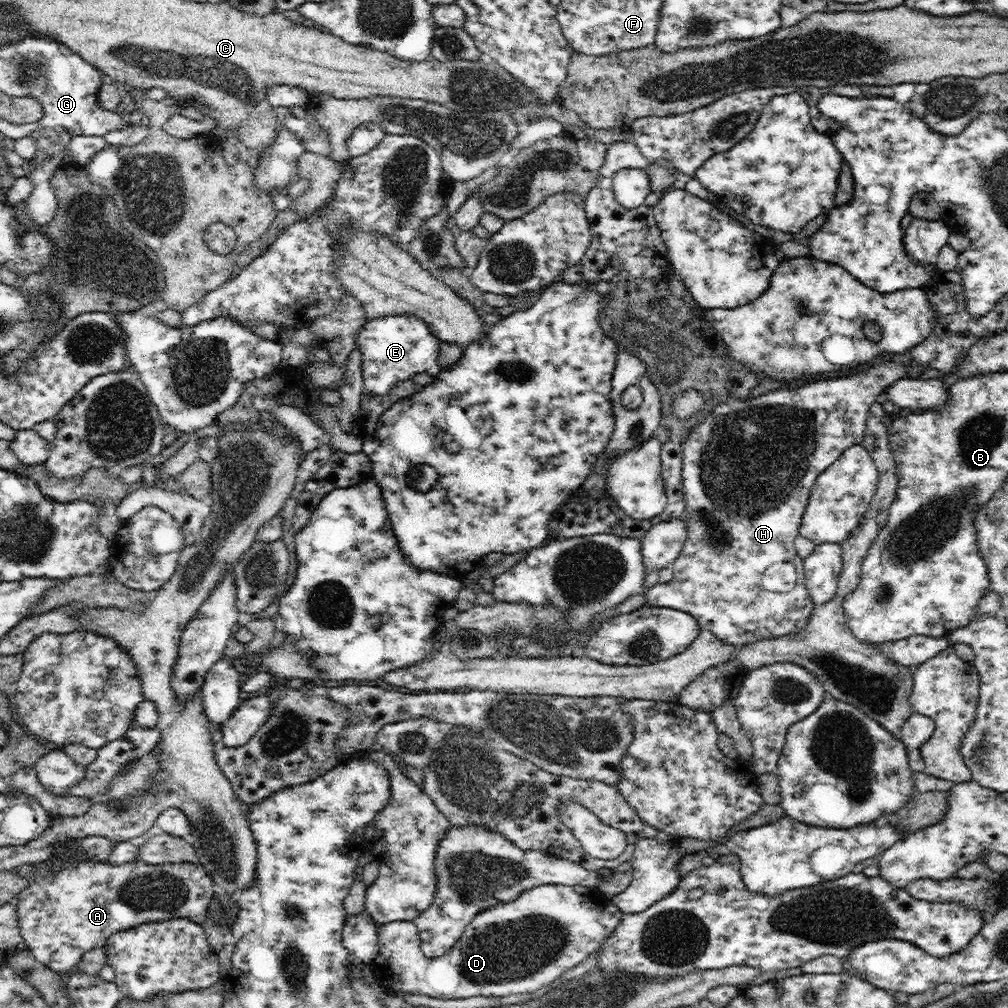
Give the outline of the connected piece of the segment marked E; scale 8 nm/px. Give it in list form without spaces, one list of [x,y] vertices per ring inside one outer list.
[[[394,315],[379,319],[367,319],[356,337],[361,354],[361,367],[365,390],[374,395],[388,394],[396,384],[408,380],[420,372],[437,370],[439,338],[429,331],[424,319],[416,315]]]

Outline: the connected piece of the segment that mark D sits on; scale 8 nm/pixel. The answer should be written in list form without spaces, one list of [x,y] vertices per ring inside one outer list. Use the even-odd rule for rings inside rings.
[[[544,884],[526,890],[514,900],[495,902],[492,908],[478,912],[474,920],[468,923],[460,940],[440,958],[424,956],[419,930],[413,921],[377,925],[378,956],[372,960],[370,968],[376,984],[389,990],[389,994],[395,994],[398,990],[410,994],[427,994],[434,998],[532,994],[558,980],[566,970],[574,968],[590,954],[596,953],[623,916],[613,899],[603,894],[597,886],[580,888],[579,885]]]

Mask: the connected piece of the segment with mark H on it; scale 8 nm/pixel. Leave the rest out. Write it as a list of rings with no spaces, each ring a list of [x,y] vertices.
[[[886,361],[852,376],[817,381],[808,379],[805,384],[776,385],[776,390],[766,392],[766,394],[756,396],[756,398],[748,398],[746,402],[738,400],[738,398],[730,398],[730,400],[718,404],[714,408],[714,412],[710,412],[708,418],[704,418],[704,422],[700,422],[698,426],[690,427],[690,430],[687,430],[684,442],[681,444],[683,448],[681,475],[686,507],[687,537],[680,556],[672,564],[673,577],[669,580],[660,580],[656,586],[645,589],[646,604],[687,612],[698,621],[701,629],[712,632],[722,642],[734,647],[750,645],[760,640],[796,635],[804,631],[816,605],[812,602],[805,585],[803,559],[795,549],[795,538],[799,535],[799,528],[812,487],[817,476],[824,472],[835,460],[838,460],[847,448],[862,444],[870,407],[883,396],[885,387],[894,384],[902,376],[906,376],[906,368],[904,368],[902,362]]]

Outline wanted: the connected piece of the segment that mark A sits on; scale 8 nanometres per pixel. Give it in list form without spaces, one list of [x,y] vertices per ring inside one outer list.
[[[62,842],[60,846],[56,846],[56,852],[50,860],[46,860],[42,863],[49,863],[50,861],[61,860],[63,865],[61,866],[61,871],[54,876],[41,876],[41,874],[36,874],[32,880],[28,882],[28,886],[20,892],[19,896],[14,898],[14,904],[17,904],[16,914],[18,916],[18,925],[20,925],[20,935],[24,939],[28,950],[32,951],[32,955],[36,957],[38,962],[48,965],[54,972],[63,973],[68,969],[72,968],[75,964],[80,962],[81,957],[85,952],[91,951],[95,948],[100,948],[105,946],[105,942],[111,934],[118,931],[128,930],[128,928],[136,928],[139,924],[144,924],[148,922],[160,922],[160,920],[172,920],[174,918],[188,918],[196,924],[204,924],[208,920],[208,906],[212,902],[215,896],[214,888],[212,887],[212,877],[208,875],[208,871],[200,863],[166,863],[166,864],[146,864],[141,860],[136,860],[134,862],[126,862],[124,864],[110,864],[107,861],[102,860],[88,860],[86,856],[81,858],[77,852],[75,852],[75,842]]]

